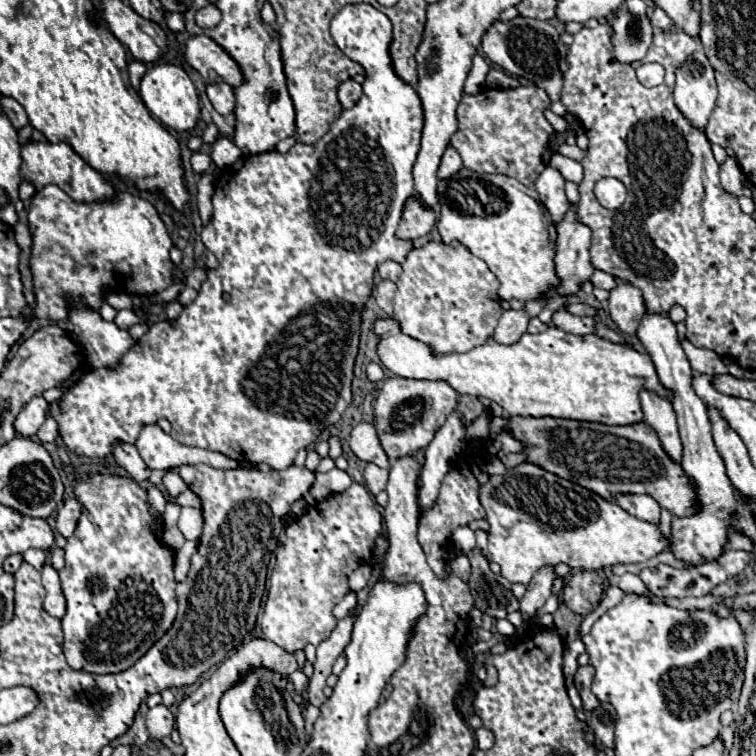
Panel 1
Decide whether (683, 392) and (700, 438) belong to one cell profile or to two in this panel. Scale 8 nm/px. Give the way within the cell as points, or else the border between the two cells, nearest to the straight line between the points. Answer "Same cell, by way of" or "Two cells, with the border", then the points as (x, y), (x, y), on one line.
Same cell, by way of (693, 431)

